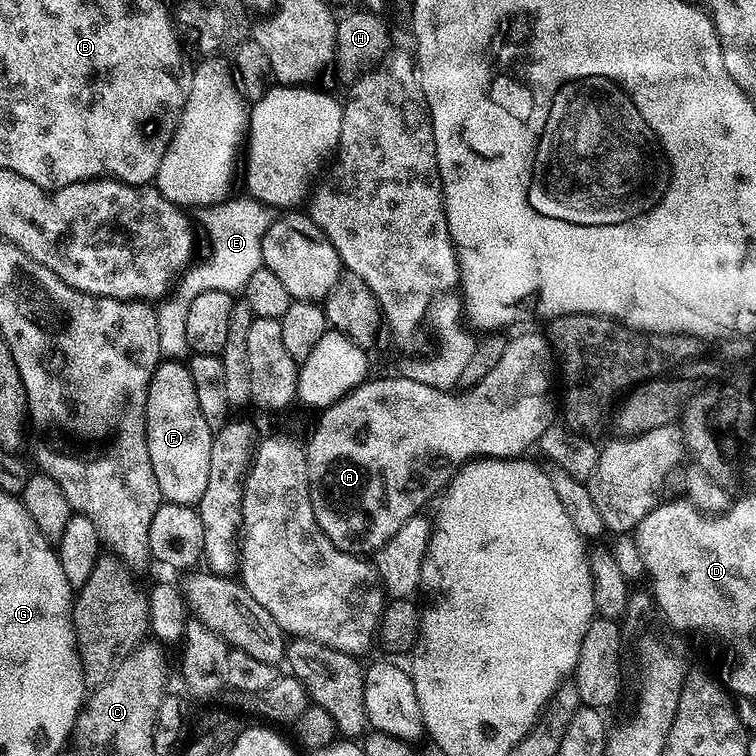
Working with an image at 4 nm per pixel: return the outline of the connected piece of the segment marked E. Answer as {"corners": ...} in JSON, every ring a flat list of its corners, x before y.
{"corners":[[229,198,222,204,199,209,200,224,204,227,209,242,212,243,212,253,209,254,208,260,202,261,201,264,193,263,179,277,171,295,159,301,160,309,158,307,155,309,154,319,158,326,158,342,160,351,165,357,184,358,189,355,190,349,186,342,186,310,190,310,190,302,194,302,198,294,206,294,206,290,239,293,250,278,250,274,254,274,254,270,261,268,264,263,262,238,272,225,274,216,259,200,243,199]]}

